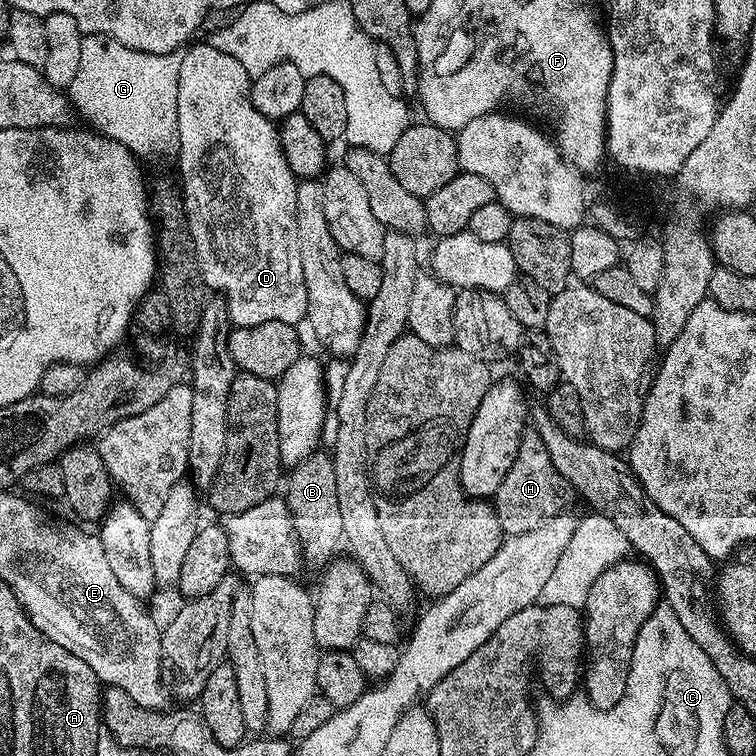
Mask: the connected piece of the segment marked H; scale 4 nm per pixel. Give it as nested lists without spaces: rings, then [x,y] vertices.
[[[525,427],[514,466],[510,466],[506,478],[502,478],[502,486],[498,486],[494,497],[498,522],[505,537],[526,534],[542,526],[542,522],[546,522],[551,516],[565,511],[564,492],[566,493],[565,482],[558,470],[554,470],[554,462],[550,462],[550,454],[546,454],[542,438],[535,428]]]

